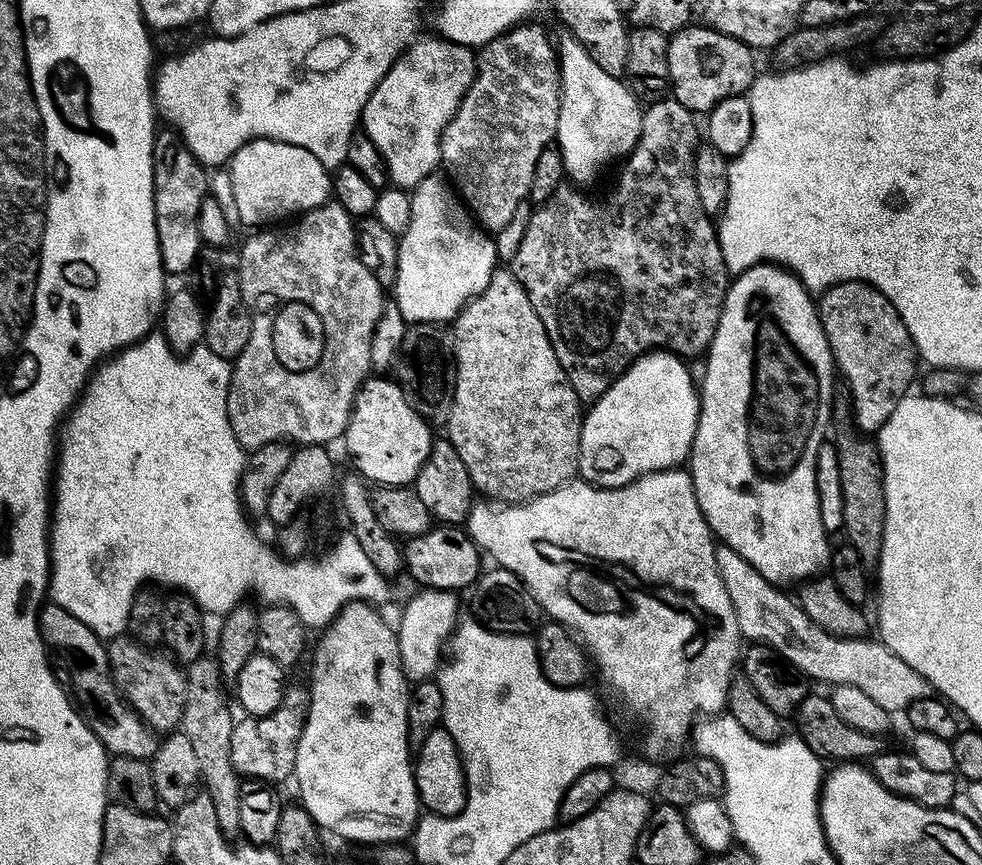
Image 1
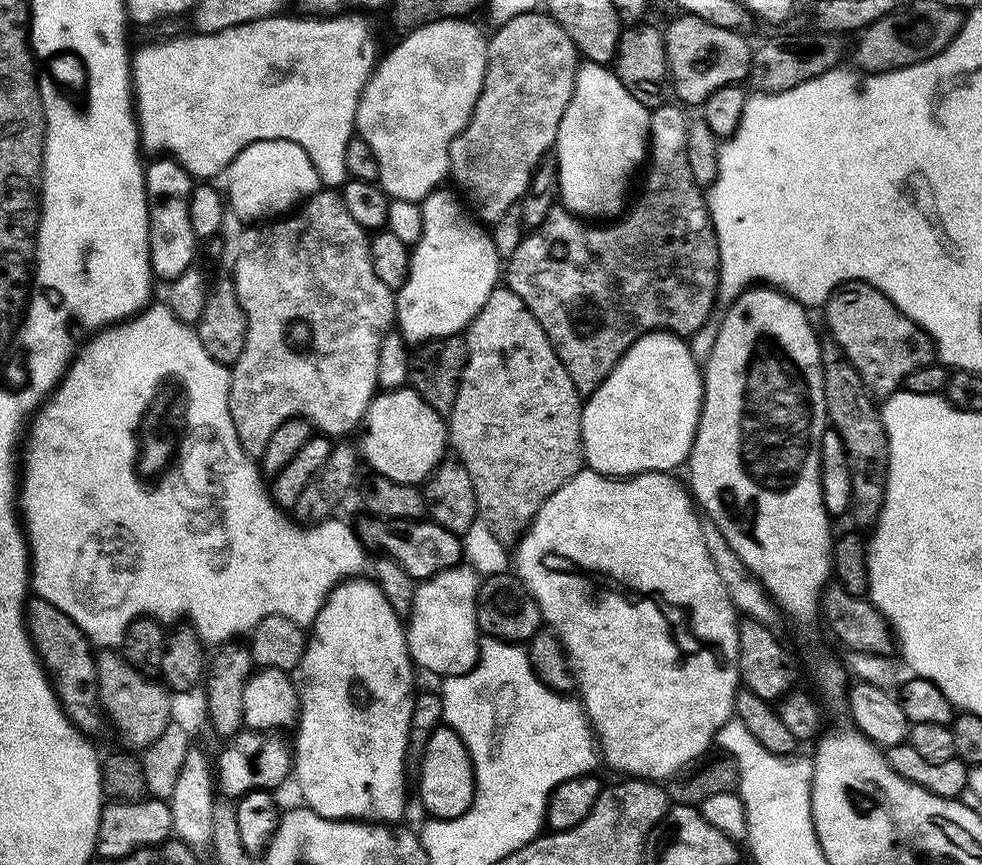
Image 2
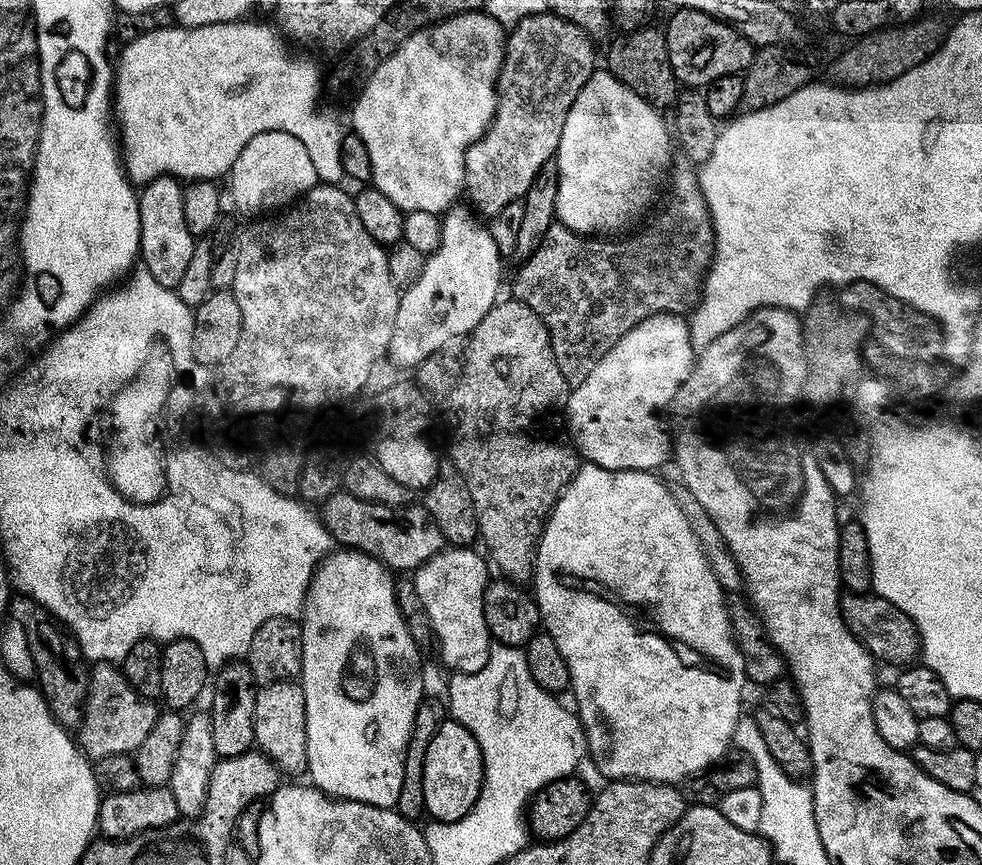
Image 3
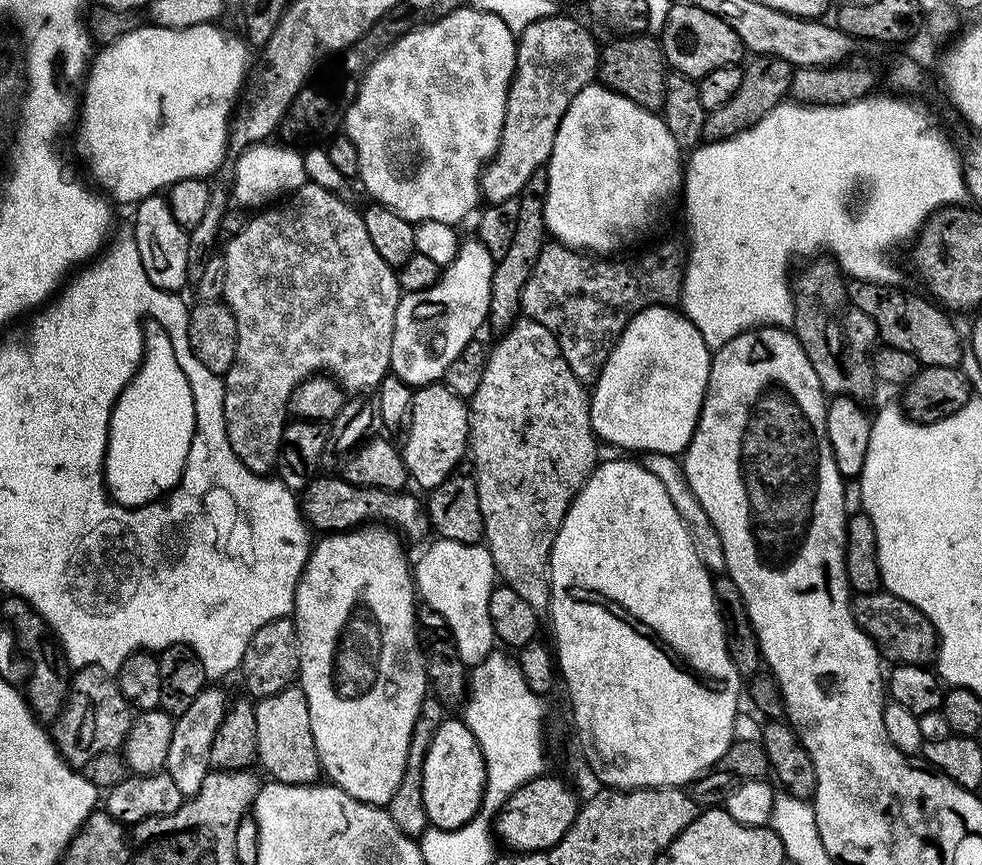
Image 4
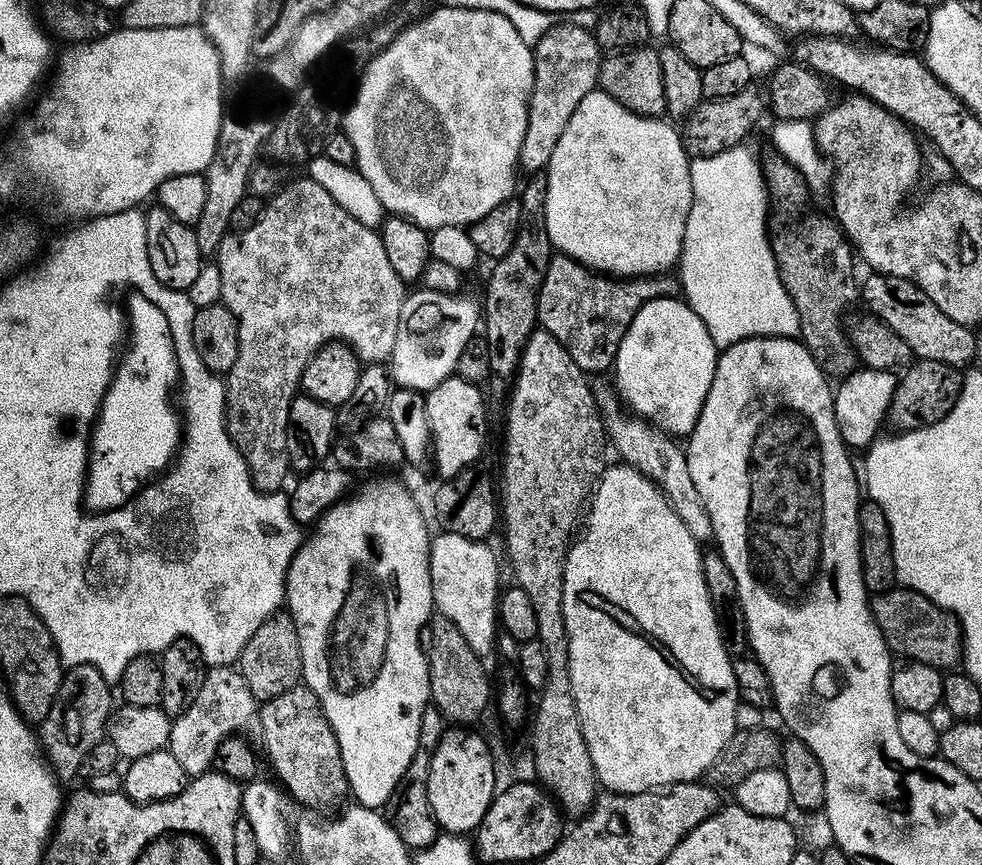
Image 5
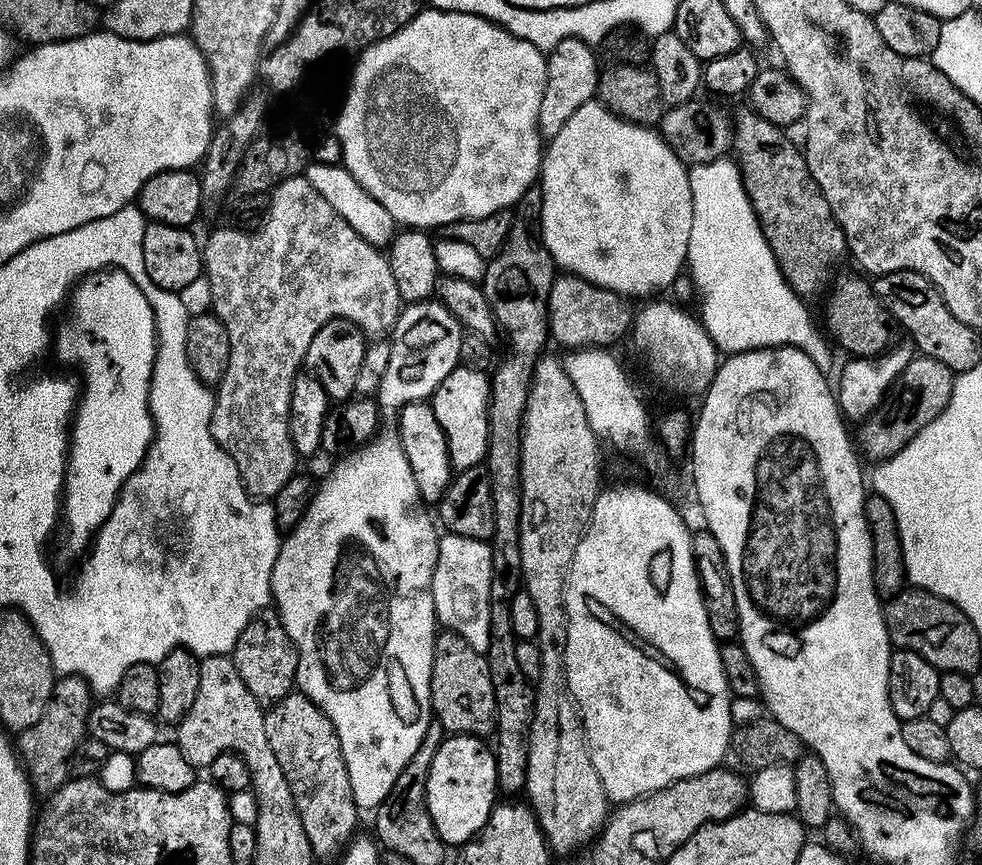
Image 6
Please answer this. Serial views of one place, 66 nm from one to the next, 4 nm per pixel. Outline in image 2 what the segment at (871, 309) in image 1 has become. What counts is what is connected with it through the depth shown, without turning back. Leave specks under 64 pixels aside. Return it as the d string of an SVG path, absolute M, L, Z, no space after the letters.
M861 280L846 281L833 289L822 307L828 332L843 349L844 359L858 370L864 387L876 398L887 398L903 385L905 378L919 368L929 367L934 360L932 339L902 314L873 284Z

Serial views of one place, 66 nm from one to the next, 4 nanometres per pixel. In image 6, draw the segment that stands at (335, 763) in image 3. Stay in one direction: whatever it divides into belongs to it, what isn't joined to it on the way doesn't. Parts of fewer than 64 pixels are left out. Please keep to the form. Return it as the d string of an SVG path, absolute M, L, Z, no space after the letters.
M396 430L383 432L373 436L364 447L357 448L355 452L341 455L337 459L340 461L329 470L328 477L321 484L319 481L318 487L313 491L308 509L304 512L304 517L283 537L280 553L272 571L272 600L275 611L300 654L296 671L296 688L305 696L309 696L336 727L340 749L350 778L352 797L357 809L360 810L376 809L386 798L386 794L390 794L394 782L398 782L398 774L406 770L406 762L410 762L410 758L414 758L414 750L422 746L422 738L426 734L428 723L434 718L430 698L430 678L432 677L432 655L438 635L438 621L434 610L432 579L440 545L438 533L436 534L438 524L433 513L432 516L428 513L431 511L421 500L414 473L400 441L400 433Z

